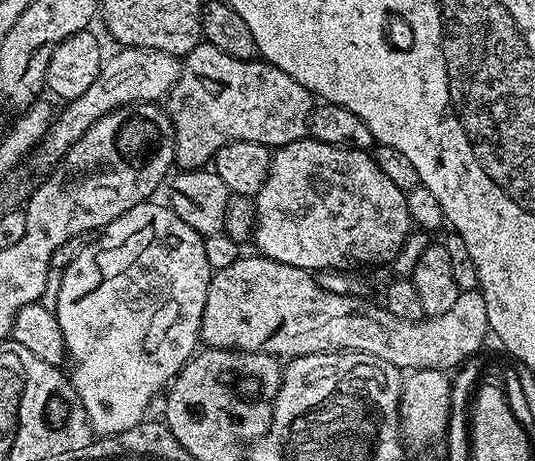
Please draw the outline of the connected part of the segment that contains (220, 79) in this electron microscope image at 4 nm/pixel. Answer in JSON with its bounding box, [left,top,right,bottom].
[165,43,313,170]

